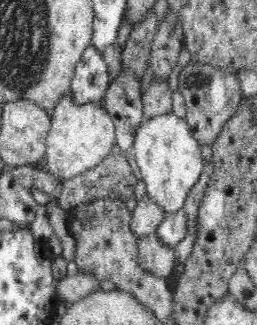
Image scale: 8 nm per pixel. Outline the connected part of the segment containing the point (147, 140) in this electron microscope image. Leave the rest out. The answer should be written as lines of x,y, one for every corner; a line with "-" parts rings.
172,111
145,119
134,133
131,152
136,157
143,181
147,185
146,195
163,208
167,216
184,208
189,190
197,184
203,171
201,145
193,135
193,129
187,125
186,118
177,117

